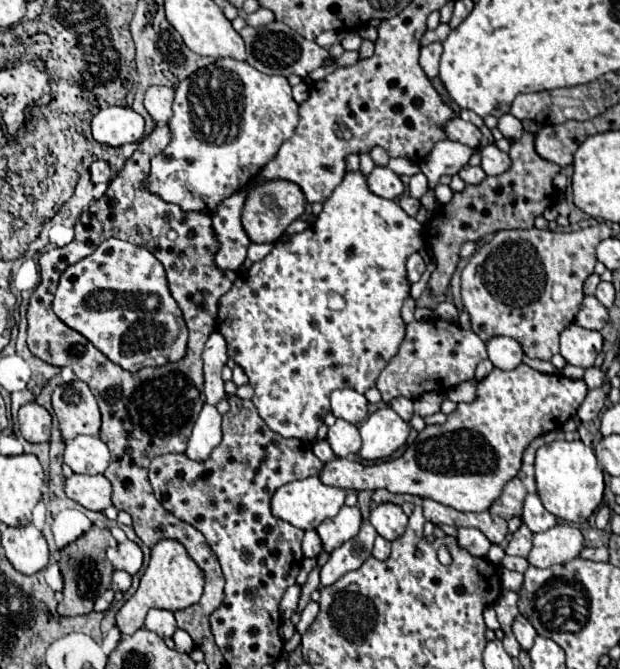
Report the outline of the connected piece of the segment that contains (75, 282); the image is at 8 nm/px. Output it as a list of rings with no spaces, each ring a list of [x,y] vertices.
[[[115,237],[63,271],[53,311],[67,327],[87,337],[105,357],[127,371],[179,361],[187,349],[187,327],[169,293],[163,265],[145,247]]]

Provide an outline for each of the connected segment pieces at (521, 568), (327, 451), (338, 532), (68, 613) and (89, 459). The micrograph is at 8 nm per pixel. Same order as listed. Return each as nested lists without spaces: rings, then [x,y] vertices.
[[[507,555],[501,565],[507,569],[513,569],[513,571],[519,571],[519,573],[525,573],[525,569],[529,567],[529,563],[523,557],[511,557],[511,555]]]
[[[317,441],[317,443],[313,443],[313,453],[319,457],[319,461],[323,461],[323,463],[329,463],[333,457],[335,457],[335,453],[333,453],[333,449],[329,447],[329,443],[327,441]]]
[[[343,505],[341,511],[335,517],[325,519],[317,527],[317,533],[319,533],[321,541],[323,541],[323,551],[331,553],[337,547],[341,547],[347,539],[353,539],[359,533],[361,523],[363,523],[363,519],[361,519],[359,507]]]
[[[91,527],[87,533],[83,533],[79,539],[69,543],[61,551],[59,567],[63,575],[63,601],[57,605],[57,613],[61,617],[75,617],[75,615],[87,615],[93,611],[93,589],[95,597],[97,591],[107,591],[111,587],[111,575],[113,575],[113,565],[109,563],[105,549],[109,547],[109,531],[101,527]]]
[[[79,435],[73,441],[65,443],[63,457],[65,457],[65,463],[73,469],[73,473],[99,475],[107,469],[111,453],[99,437]]]

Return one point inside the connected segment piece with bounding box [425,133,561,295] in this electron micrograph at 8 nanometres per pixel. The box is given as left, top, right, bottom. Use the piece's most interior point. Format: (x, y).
(512, 200)

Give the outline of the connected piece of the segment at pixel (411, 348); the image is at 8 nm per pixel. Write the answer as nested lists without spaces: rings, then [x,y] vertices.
[[[437,317],[429,321],[411,321],[407,325],[407,335],[399,347],[399,353],[381,371],[377,379],[377,389],[387,405],[391,405],[391,399],[397,397],[407,397],[415,401],[429,391],[445,393],[451,387],[473,379],[475,367],[483,359],[487,359],[485,343],[473,331],[465,331],[457,323],[447,323]]]

